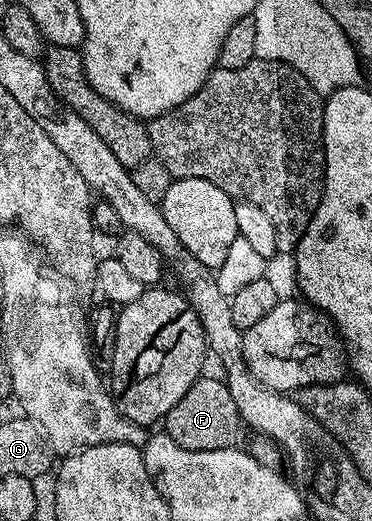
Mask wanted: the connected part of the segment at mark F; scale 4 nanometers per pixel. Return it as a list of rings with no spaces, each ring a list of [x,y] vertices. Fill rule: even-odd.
[[[202,375],[163,418],[163,429],[187,451],[223,451],[238,444],[243,422],[224,380],[220,376]]]

